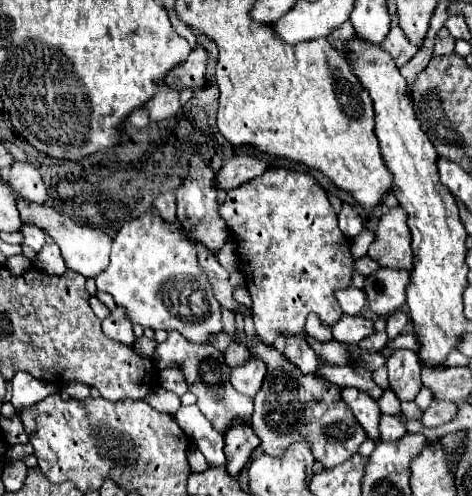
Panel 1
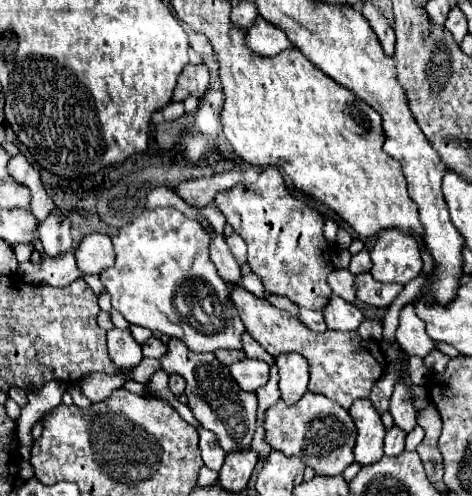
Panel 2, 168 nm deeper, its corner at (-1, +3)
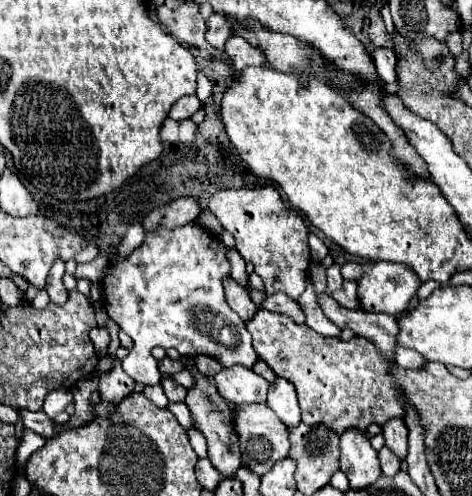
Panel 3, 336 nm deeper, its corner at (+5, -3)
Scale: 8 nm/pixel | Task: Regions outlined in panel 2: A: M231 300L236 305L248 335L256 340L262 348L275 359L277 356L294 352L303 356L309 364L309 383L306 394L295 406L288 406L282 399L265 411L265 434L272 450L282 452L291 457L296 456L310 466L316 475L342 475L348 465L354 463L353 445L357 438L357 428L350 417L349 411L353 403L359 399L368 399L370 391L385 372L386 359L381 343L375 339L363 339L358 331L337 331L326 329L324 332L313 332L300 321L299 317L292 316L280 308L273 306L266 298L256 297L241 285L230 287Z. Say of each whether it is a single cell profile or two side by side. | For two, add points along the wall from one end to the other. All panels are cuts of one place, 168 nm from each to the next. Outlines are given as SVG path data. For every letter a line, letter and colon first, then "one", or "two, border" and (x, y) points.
A: two, border (307, 391), (326, 395), (341, 407), (349, 410)

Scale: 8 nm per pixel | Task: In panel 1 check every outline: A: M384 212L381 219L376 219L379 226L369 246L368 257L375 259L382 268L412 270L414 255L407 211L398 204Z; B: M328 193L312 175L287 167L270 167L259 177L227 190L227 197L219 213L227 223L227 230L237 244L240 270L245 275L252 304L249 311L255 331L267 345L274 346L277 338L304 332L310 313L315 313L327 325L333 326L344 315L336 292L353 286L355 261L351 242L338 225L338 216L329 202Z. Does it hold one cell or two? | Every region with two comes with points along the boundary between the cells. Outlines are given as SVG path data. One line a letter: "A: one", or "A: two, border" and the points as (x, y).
A: one
B: one

